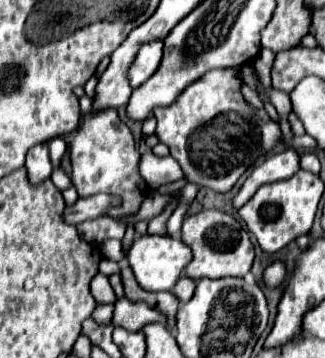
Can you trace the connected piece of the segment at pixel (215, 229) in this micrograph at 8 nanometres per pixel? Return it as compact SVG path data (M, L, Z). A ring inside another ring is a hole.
M207 209L197 215L191 215L183 223L181 231L181 241L191 249L193 259L185 267L185 275L193 281L201 277L245 277L253 265L253 243L249 241L249 231L235 221L233 215L217 211L217 209Z

